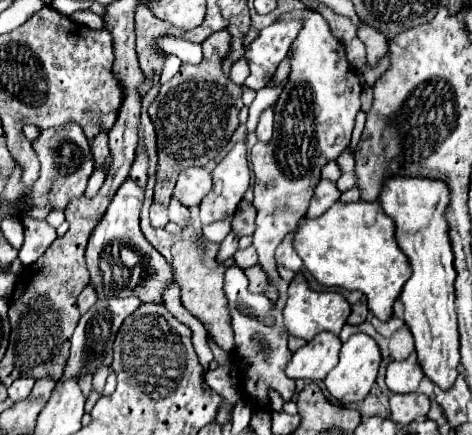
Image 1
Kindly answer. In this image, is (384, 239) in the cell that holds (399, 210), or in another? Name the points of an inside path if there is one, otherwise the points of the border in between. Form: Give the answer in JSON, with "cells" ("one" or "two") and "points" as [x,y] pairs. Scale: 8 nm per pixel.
{"cells":"two","points":[[379,201],[382,210],[394,221],[395,237],[398,246],[408,257],[411,268],[411,276],[404,284],[399,298]]}

